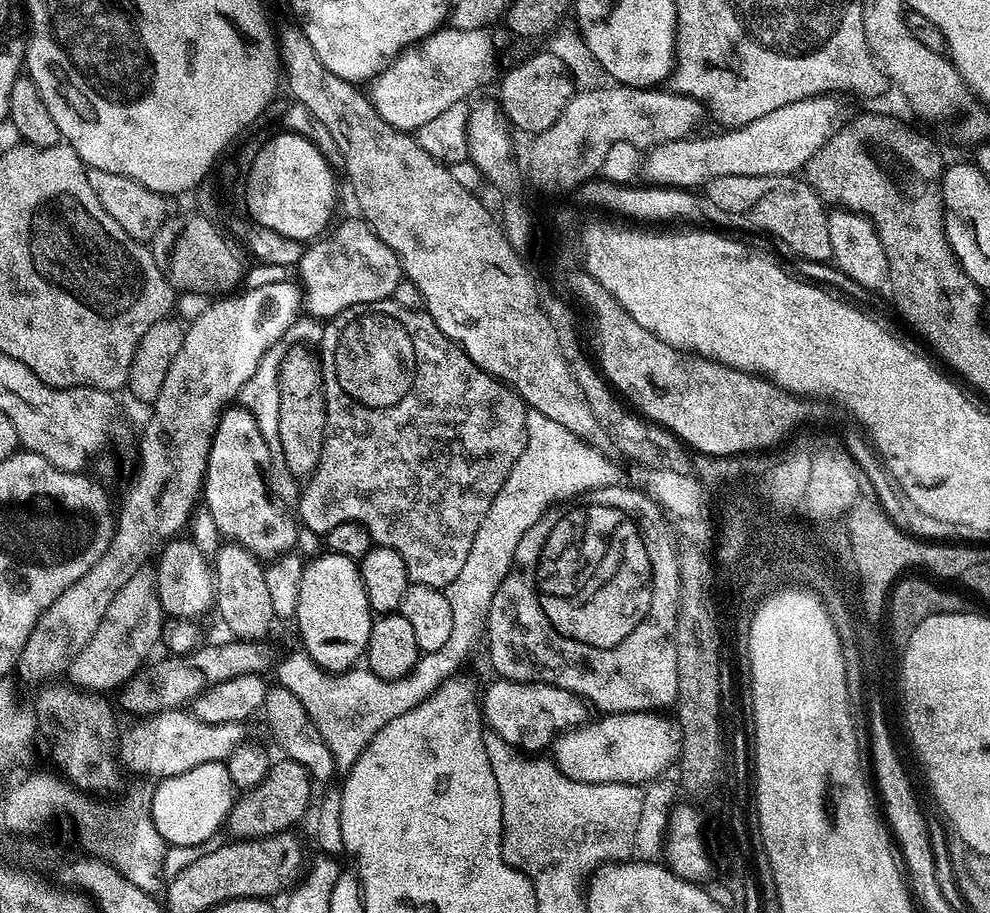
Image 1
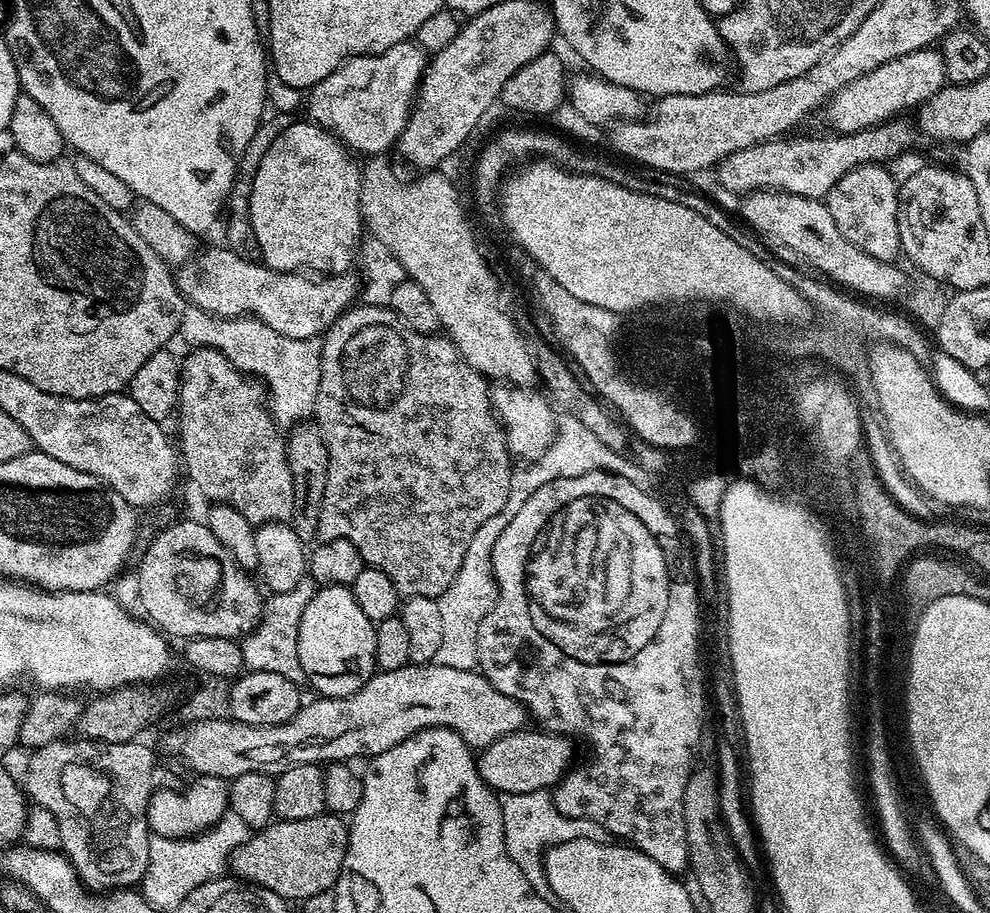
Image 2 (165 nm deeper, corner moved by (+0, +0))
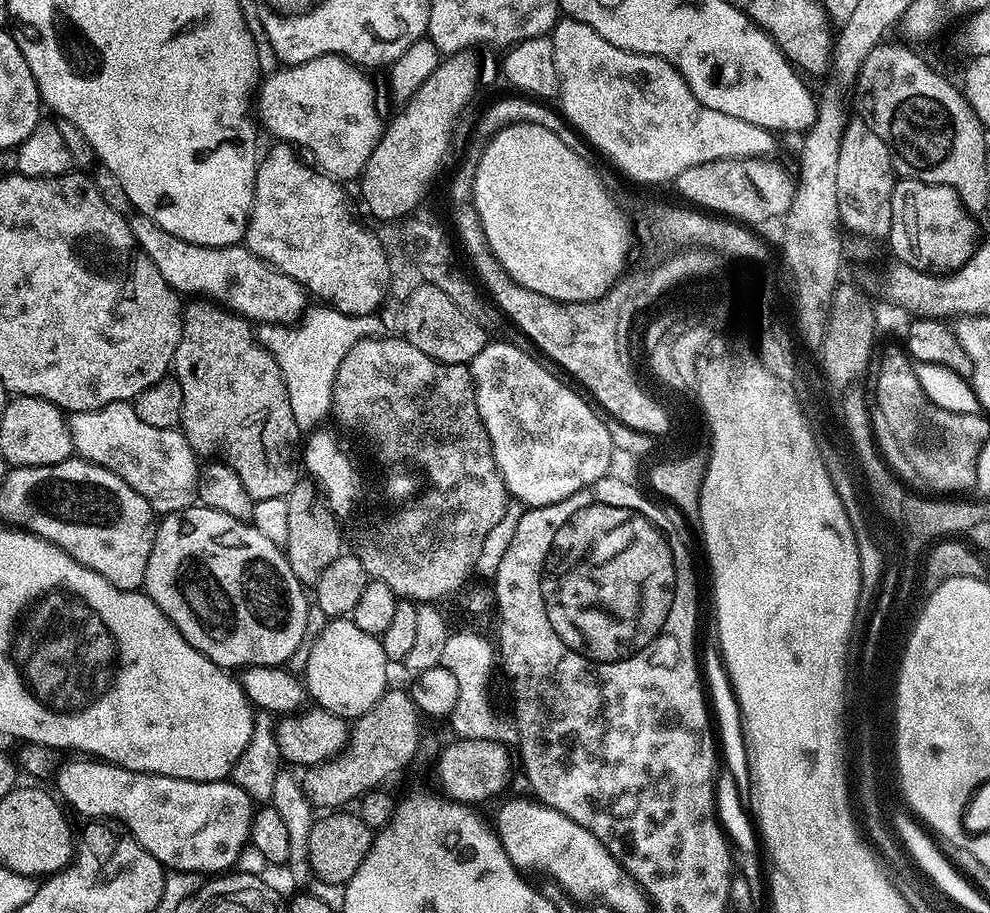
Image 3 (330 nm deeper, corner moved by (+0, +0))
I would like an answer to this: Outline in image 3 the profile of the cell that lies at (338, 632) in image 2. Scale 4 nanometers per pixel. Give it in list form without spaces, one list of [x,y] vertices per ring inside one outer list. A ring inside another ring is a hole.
[[[332,618],[325,624],[328,625],[317,634],[308,652],[302,673],[303,685],[319,707],[352,722],[371,710],[389,687],[390,661],[379,639],[366,634],[366,630],[358,630],[351,618]]]

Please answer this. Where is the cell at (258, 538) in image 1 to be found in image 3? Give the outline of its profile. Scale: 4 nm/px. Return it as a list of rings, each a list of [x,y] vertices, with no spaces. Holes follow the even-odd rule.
[[[192,302],[189,304],[192,305],[189,308],[187,305],[183,309],[184,325],[182,326],[180,341],[176,347],[176,359],[174,361],[174,379],[182,386],[182,414],[180,415],[179,427],[182,429],[184,437],[188,440],[188,444],[192,447],[192,451],[196,453],[197,457],[219,457],[224,464],[232,468],[234,474],[242,482],[246,494],[252,497],[253,501],[287,496],[288,491],[294,487],[298,479],[298,473],[296,473],[296,464],[298,468],[298,444],[296,448],[296,439],[301,439],[302,433],[300,427],[294,422],[294,416],[290,410],[290,402],[286,394],[286,382],[282,378],[282,370],[278,370],[278,364],[274,362],[272,353],[265,351],[253,340],[249,321],[227,310],[221,310],[208,302]]]

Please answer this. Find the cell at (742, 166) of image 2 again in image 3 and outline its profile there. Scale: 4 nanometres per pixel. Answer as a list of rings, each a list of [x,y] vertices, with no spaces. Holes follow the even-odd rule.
[[[746,156],[730,160],[702,162],[698,166],[690,166],[686,170],[682,170],[682,174],[677,176],[674,181],[674,187],[685,196],[684,200],[689,205],[695,206],[697,209],[707,210],[709,213],[719,214],[721,217],[731,218],[748,226],[757,226],[763,219],[786,214],[796,196],[793,173],[791,176],[776,160],[764,159],[760,156]]]

